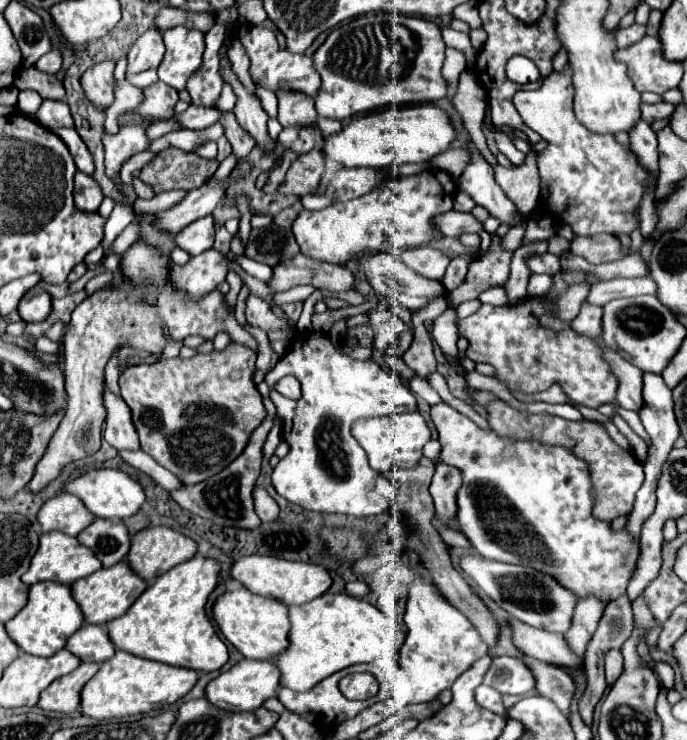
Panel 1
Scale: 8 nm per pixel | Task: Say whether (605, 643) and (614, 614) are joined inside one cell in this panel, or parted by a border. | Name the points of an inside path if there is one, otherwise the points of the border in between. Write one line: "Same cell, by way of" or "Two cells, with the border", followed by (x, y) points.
Same cell, by way of (605, 629)

